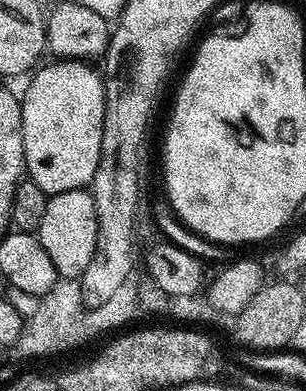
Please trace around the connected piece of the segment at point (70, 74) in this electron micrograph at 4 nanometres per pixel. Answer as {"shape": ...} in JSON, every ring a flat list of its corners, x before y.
{"shape":[[55,59,48,67,40,66,26,80,27,92,21,95,23,166,26,174,48,197,73,189,84,189,93,181,93,173,97,173,97,161,101,157,101,133,105,125,105,85,102,74,96,68,94,71,91,65,82,59]]}

